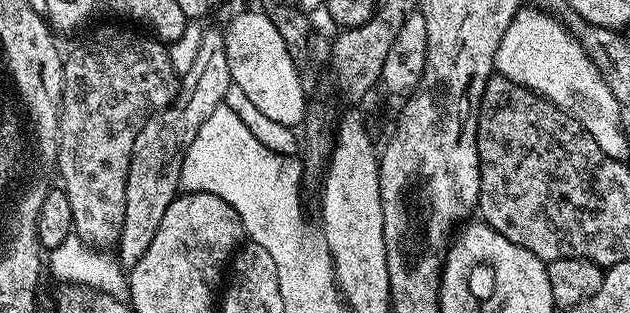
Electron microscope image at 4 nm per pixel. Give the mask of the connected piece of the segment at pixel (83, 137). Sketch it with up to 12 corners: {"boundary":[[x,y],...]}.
{"boundary":[[101,27],[63,59],[55,167],[77,238],[123,229],[137,131],[166,44]]}

